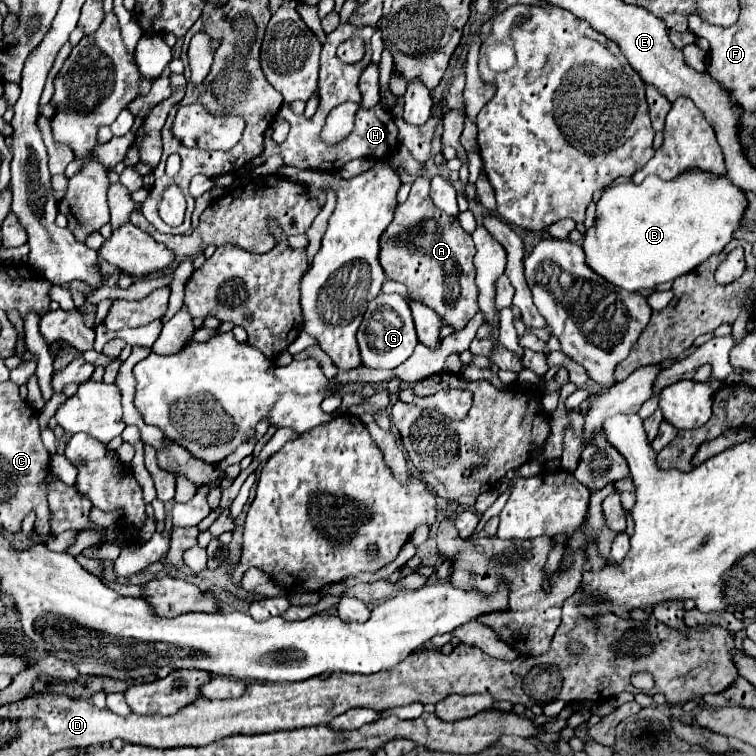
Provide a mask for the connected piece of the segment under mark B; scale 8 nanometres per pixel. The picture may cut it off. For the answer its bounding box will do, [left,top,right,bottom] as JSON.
[582,170,746,292]

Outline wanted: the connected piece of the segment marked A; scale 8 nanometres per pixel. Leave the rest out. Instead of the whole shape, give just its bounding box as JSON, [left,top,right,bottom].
[380,178,478,328]

